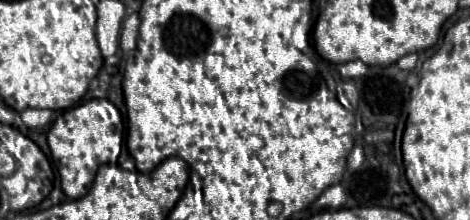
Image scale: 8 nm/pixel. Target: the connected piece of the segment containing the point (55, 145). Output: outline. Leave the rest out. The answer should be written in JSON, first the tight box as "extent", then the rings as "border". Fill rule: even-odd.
{"extent":[47,99,123,199],"border":[[[91,99],[59,115],[49,131],[47,141],[53,163],[61,175],[63,193],[71,199],[83,197],[83,193],[91,189],[99,165],[118,162],[123,143],[123,117],[111,101]]]}

